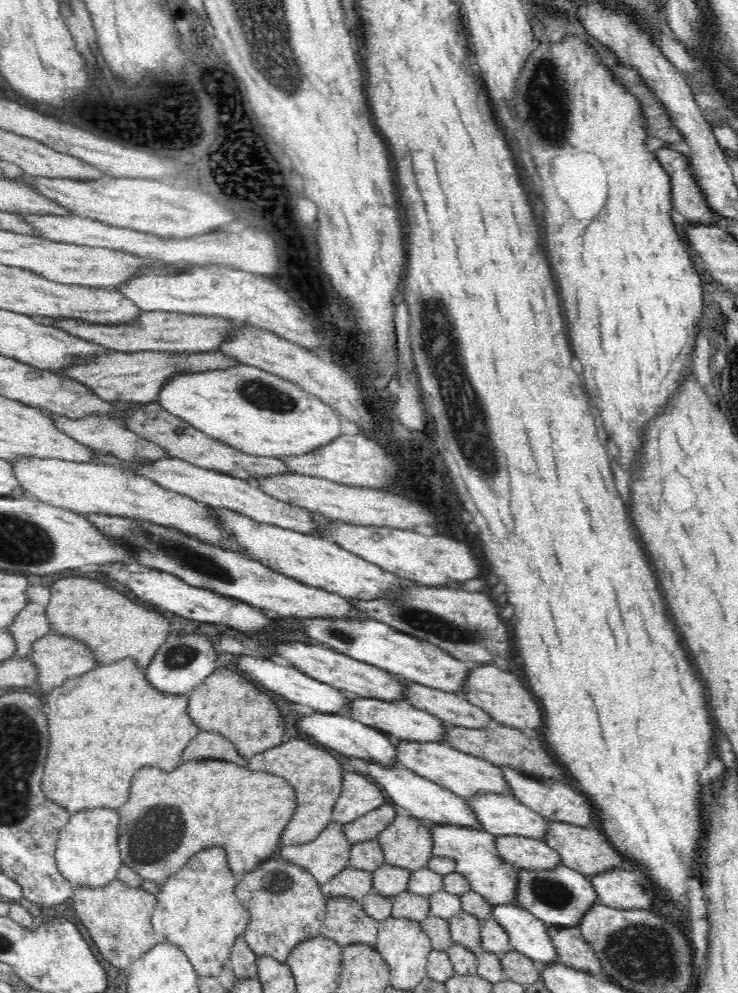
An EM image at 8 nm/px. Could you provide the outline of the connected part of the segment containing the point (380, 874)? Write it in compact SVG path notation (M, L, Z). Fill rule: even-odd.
M385 862L380 868L373 870L373 893L393 898L407 890L411 876L411 870Z

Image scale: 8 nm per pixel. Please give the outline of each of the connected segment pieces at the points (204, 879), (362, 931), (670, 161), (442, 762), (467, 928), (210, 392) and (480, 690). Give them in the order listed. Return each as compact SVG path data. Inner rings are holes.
M214 846L191 856L180 872L159 884L155 894L153 929L186 952L199 977L214 977L223 972L234 940L242 937L248 926L250 915L234 894L236 884L238 882L228 868L226 852Z
M350 897L327 899L327 915L319 936L336 941L340 946L364 943L376 946L380 923L366 914L358 900Z
M667 145L663 146L656 152L654 152L657 160L660 161L662 167L666 169L666 172L670 173L670 185L672 185L672 204L673 208L677 210L689 224L711 224L714 226L716 220L714 216L717 214L708 207L708 201L706 201L706 195L704 191L700 189L694 173L692 173L692 167L690 167L690 161L687 156L671 150Z
M393 740L396 744L396 760L402 767L418 774L442 788L457 794L464 800L476 794L512 795L510 785L504 779L503 770L490 761L452 748L446 742L414 742L413 740Z
M462 911L447 921L453 943L469 948L476 955L484 951L481 943L481 919Z
M243 363L234 368L174 374L162 386L156 402L194 428L252 456L310 454L342 432L336 409L294 382Z
M494 663L476 664L476 668L470 668L468 680L457 694L487 712L496 724L520 728L532 734L544 724L542 708L537 698L520 684L518 676L510 671L500 671Z

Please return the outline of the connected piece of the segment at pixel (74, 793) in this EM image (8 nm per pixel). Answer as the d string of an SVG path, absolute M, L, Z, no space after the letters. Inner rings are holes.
M128 657L66 679L49 692L44 705L50 726L50 754L41 784L46 798L62 805L72 815L98 807L117 809L128 800L130 782L140 768L156 766L172 770L180 766L184 748L201 731L188 716L189 698L189 693L169 695L154 688L146 679L145 670Z

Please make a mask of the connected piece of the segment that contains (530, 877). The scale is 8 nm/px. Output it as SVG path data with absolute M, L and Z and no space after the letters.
M560 864L554 870L519 870L516 906L531 912L548 925L568 928L580 924L590 906L598 904L592 883L579 872Z

